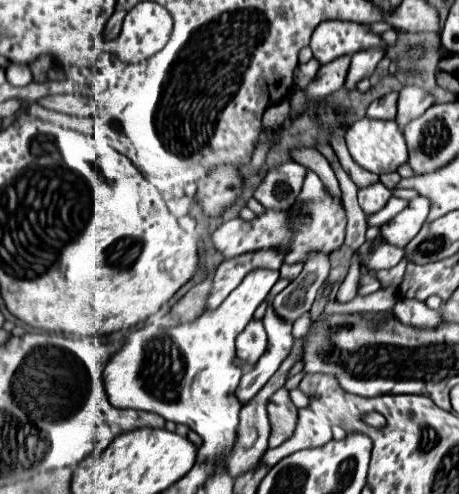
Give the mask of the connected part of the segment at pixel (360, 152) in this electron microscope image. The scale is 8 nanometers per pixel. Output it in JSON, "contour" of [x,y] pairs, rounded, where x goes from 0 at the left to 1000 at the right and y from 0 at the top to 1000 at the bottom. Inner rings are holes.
{"contour":[[[786,239],[756,263],[756,300],[778,332],[786,332],[795,344],[817,352],[839,348],[865,348],[869,336],[878,336],[891,324],[887,287],[878,275],[878,263],[865,255],[861,243],[817,243],[817,239]]]}

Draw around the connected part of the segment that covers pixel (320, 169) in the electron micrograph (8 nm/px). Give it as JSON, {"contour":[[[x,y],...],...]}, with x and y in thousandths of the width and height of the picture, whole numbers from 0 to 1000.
{"contour":[[[638,300],[630,312],[634,312],[634,320],[638,320],[643,328],[651,328],[656,336],[682,344],[691,356],[699,356],[708,381],[717,381],[730,397],[743,397],[743,393],[739,393],[739,381],[734,381],[730,348],[725,348],[725,340],[717,336],[717,328],[708,324],[708,316],[699,316],[695,304],[686,304],[686,300]]]}

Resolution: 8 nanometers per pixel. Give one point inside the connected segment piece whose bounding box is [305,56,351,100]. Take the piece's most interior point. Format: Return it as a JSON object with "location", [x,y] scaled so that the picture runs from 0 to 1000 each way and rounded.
{"location":[721,156]}

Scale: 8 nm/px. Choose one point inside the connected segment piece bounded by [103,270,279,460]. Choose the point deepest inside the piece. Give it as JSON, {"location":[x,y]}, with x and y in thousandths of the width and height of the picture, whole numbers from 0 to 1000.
{"location":[405,757]}

